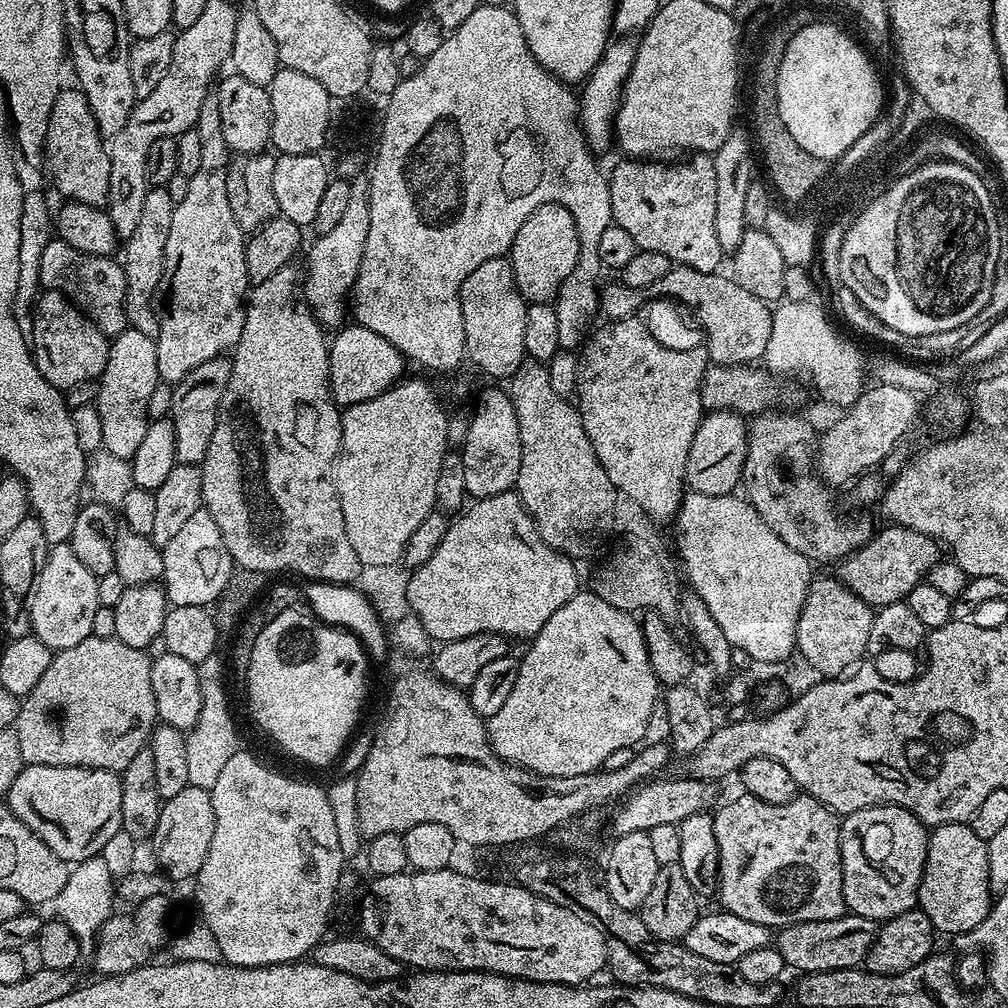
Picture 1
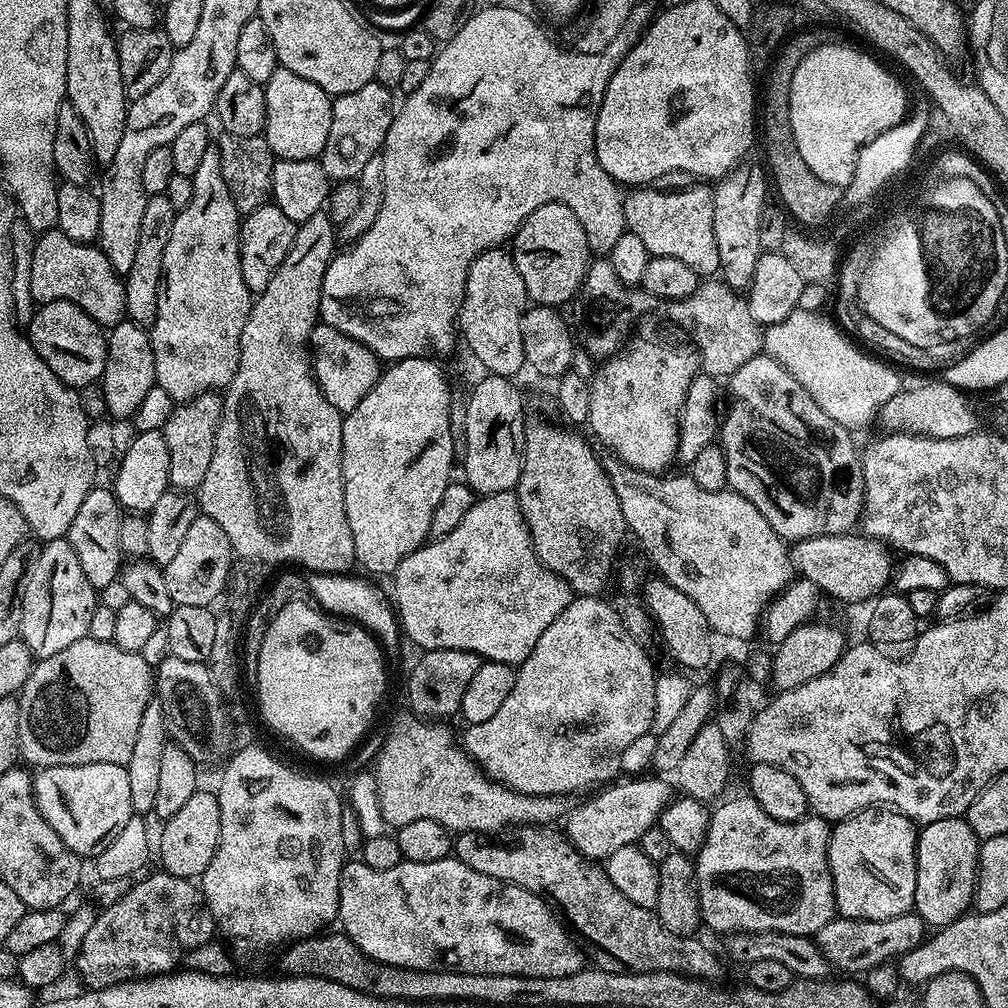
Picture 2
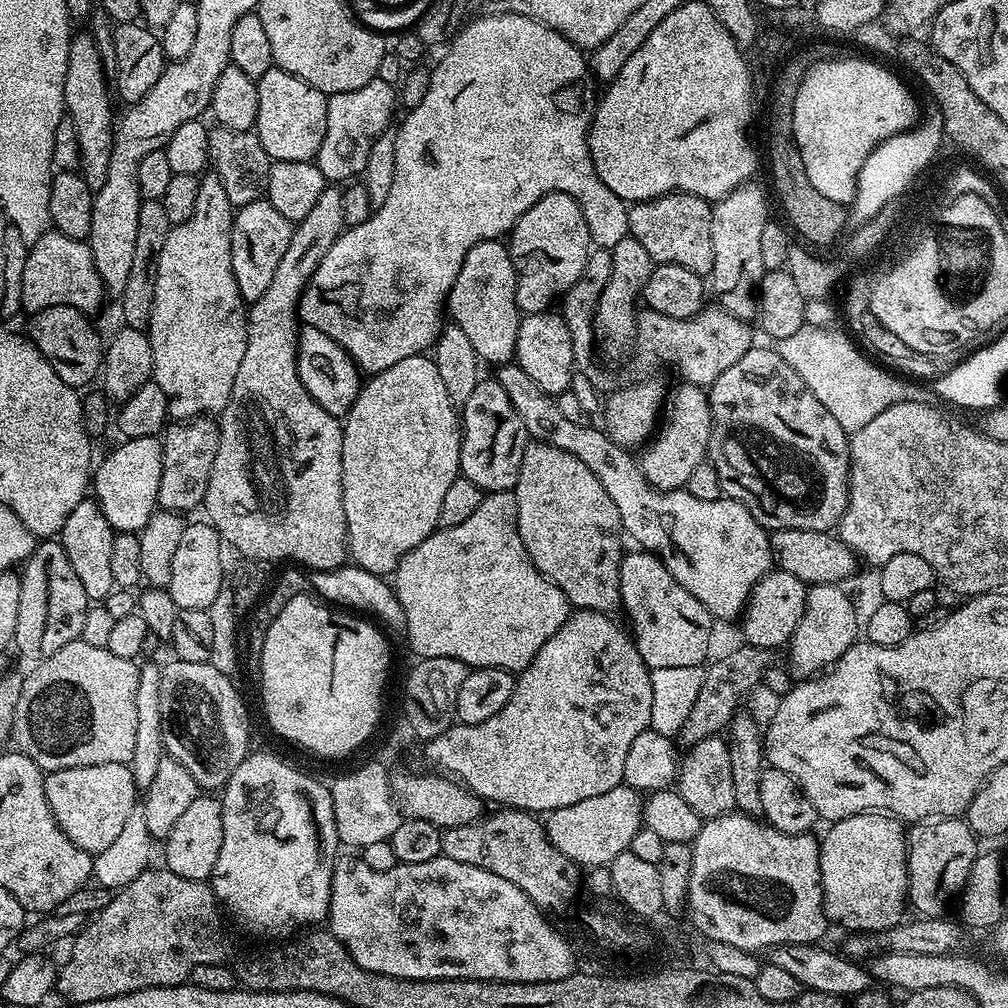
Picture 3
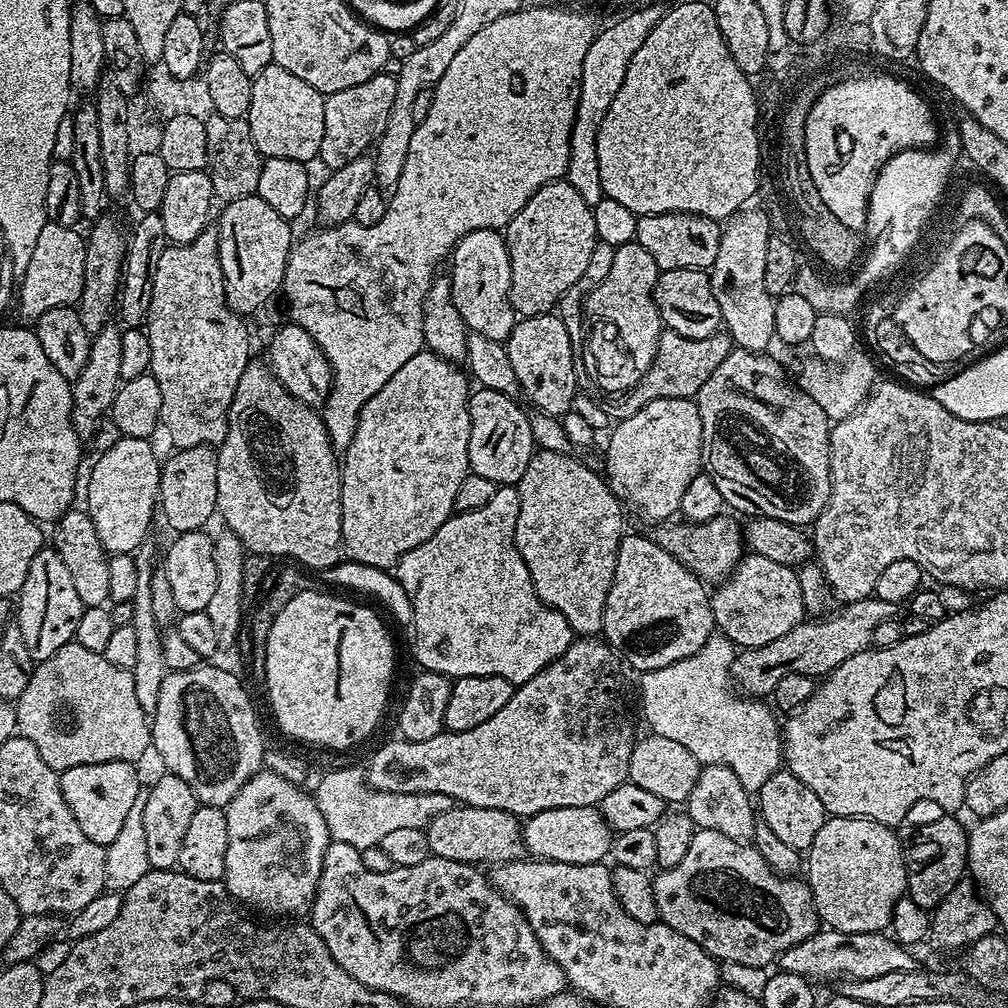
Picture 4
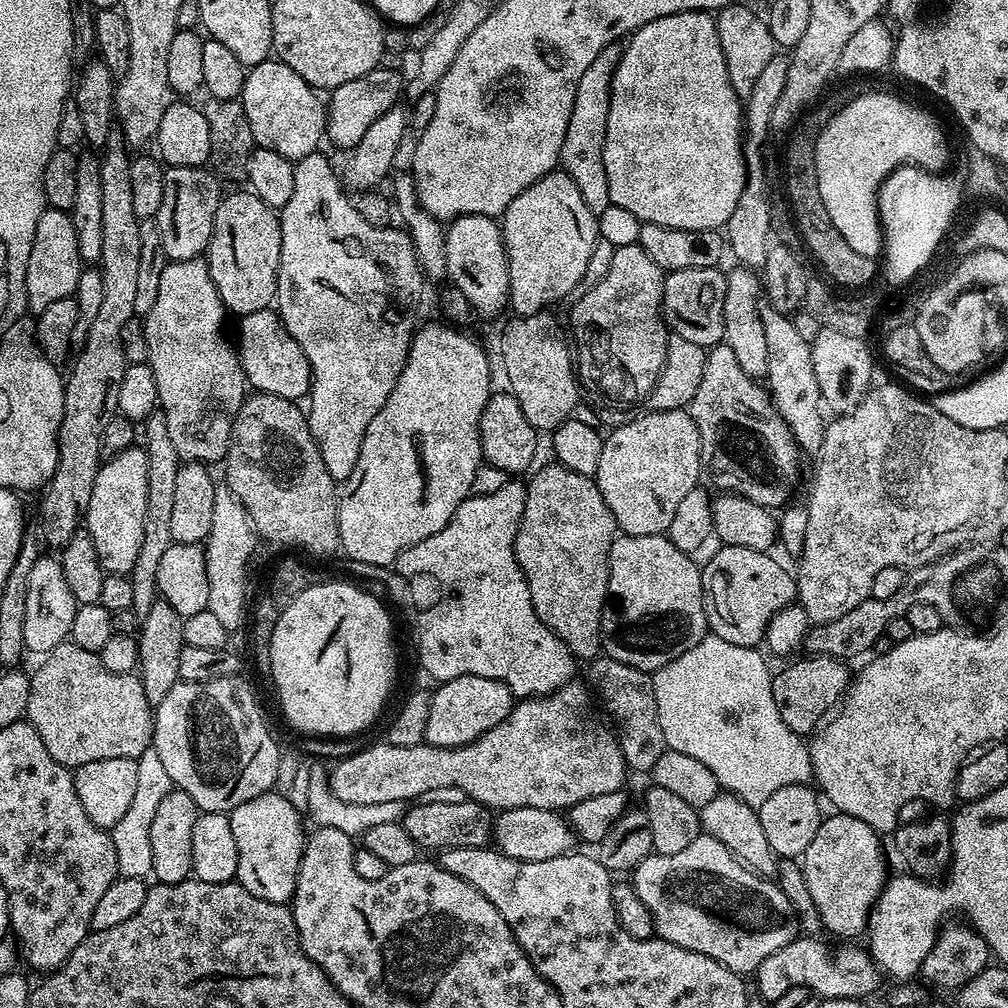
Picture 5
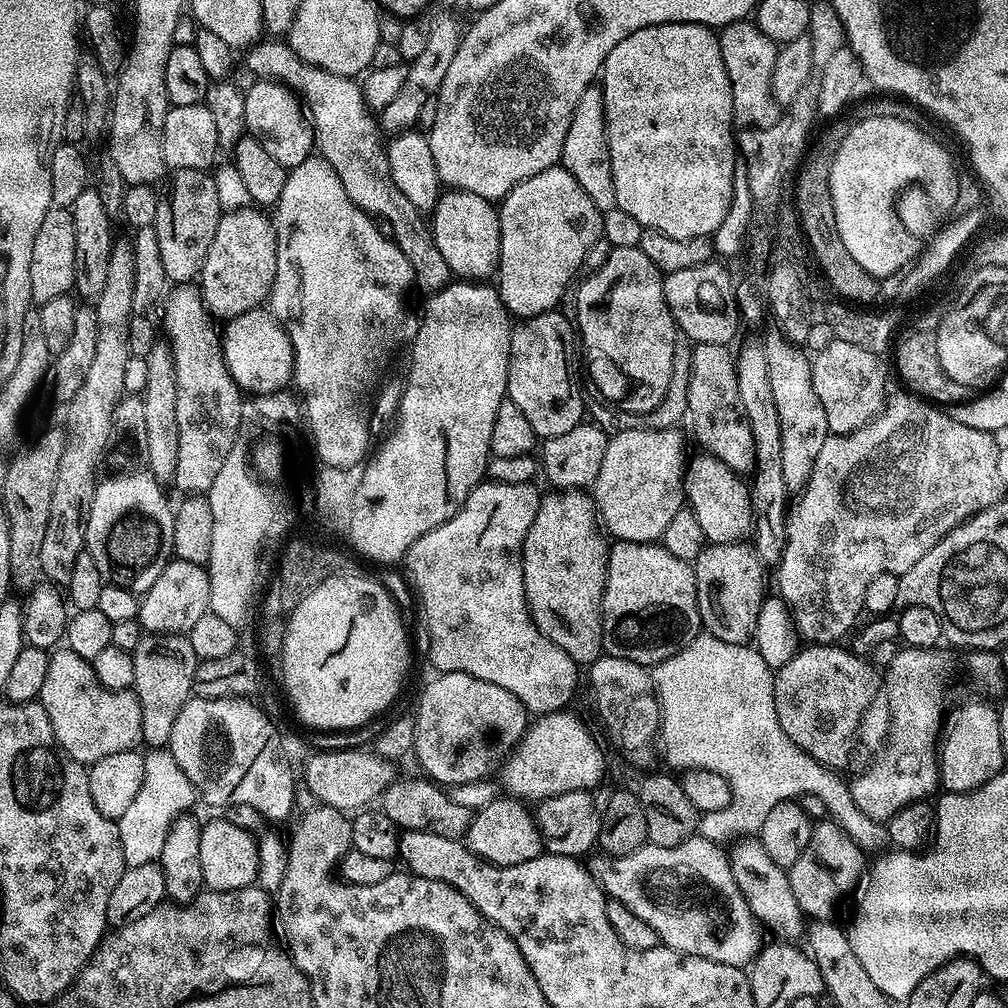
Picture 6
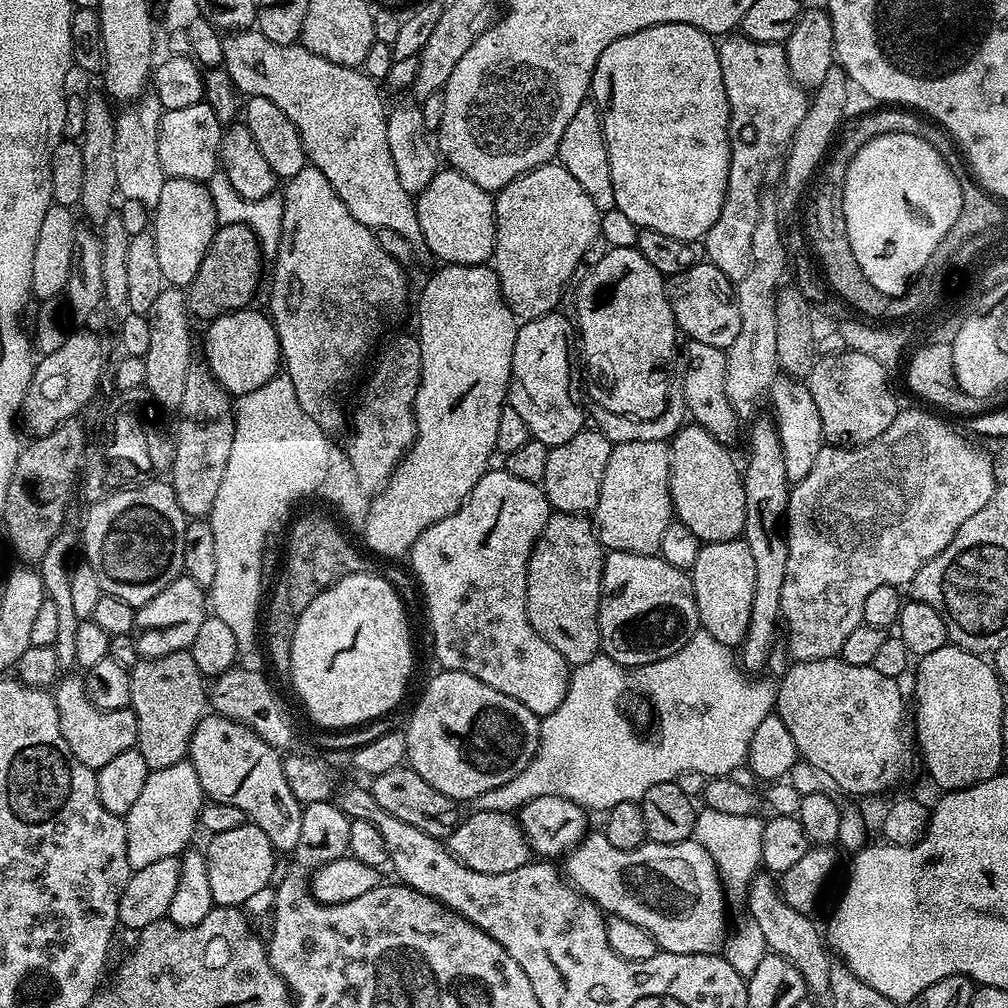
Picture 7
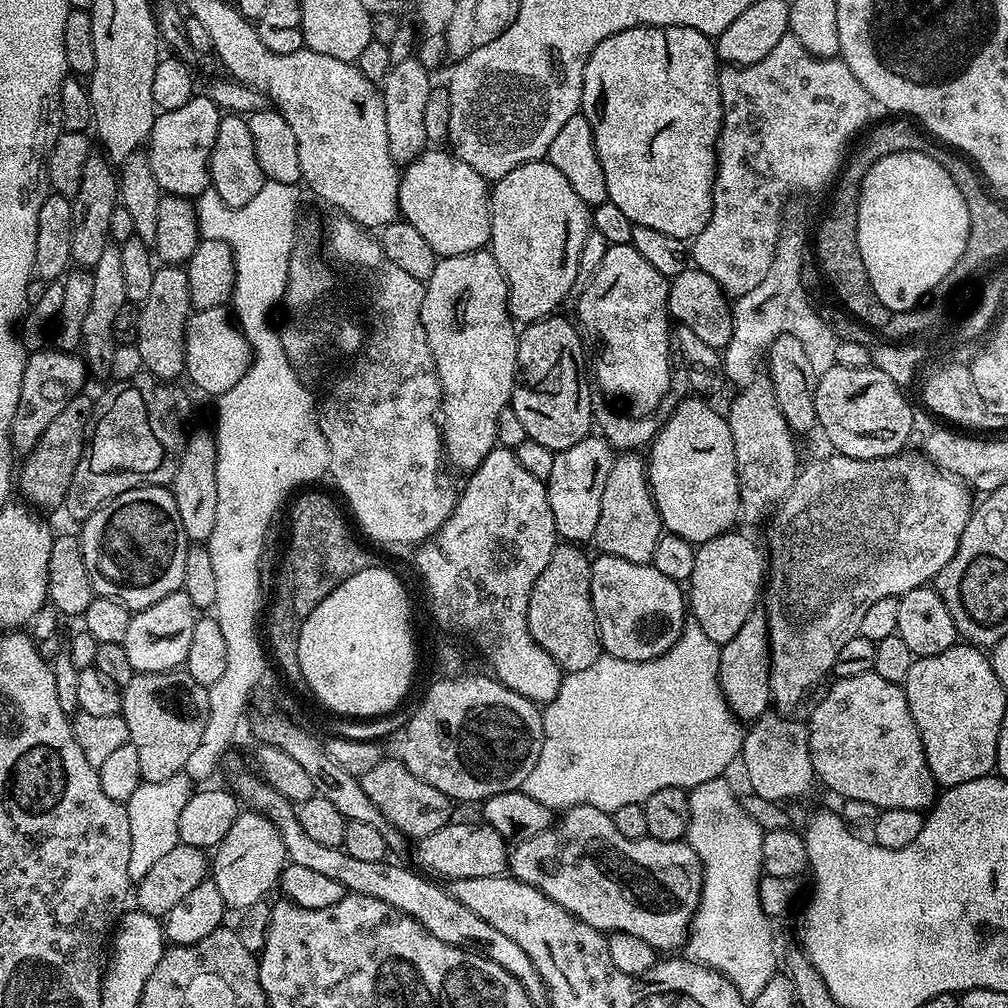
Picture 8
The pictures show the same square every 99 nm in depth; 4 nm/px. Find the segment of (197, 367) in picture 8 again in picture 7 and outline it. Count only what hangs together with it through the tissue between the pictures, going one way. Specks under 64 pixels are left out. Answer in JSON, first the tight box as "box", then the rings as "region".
{"box":[204,307,282,397],"region":[[[255,307],[240,308],[237,312],[227,312],[218,318],[207,321],[204,332],[204,360],[207,371],[212,373],[216,381],[223,386],[225,392],[231,392],[233,397],[250,394],[250,390],[258,390],[270,378],[274,378],[282,368],[280,343],[276,328],[271,319],[263,311],[255,312]]]}

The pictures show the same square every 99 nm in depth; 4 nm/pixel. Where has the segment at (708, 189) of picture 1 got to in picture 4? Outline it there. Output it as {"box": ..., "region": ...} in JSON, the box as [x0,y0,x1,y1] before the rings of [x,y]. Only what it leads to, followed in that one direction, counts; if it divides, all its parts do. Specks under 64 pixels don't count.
{"box":[635,212,721,272],"region":[[[663,212],[639,217],[635,243],[654,257],[661,272],[666,270],[708,270],[718,258],[721,225],[697,212]]]}

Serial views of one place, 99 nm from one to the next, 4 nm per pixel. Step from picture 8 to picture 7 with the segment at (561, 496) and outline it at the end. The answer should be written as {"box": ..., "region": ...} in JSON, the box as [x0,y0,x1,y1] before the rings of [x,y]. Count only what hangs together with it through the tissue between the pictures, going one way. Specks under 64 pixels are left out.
{"box":[542,430,613,514],"region":[[[595,430],[579,432],[570,438],[570,442],[549,447],[542,487],[548,495],[549,505],[556,512],[588,514],[595,509],[602,490],[602,474],[606,474],[606,462],[610,462],[613,447],[607,438]]]}

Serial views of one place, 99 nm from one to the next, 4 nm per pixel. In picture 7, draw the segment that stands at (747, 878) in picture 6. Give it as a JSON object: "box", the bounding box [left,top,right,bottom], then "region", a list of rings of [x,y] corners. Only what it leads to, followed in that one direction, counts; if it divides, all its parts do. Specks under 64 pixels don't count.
{"box":[746,874,830,997],"region":[[[758,874],[749,884],[746,893],[747,908],[749,914],[752,915],[749,916],[751,923],[756,924],[758,930],[762,930],[765,945],[775,955],[789,960],[800,971],[807,991],[813,997],[827,997],[830,986],[830,954],[826,949],[826,940],[821,929],[819,932],[815,922],[812,921],[813,917],[794,910],[794,906],[786,903],[780,894],[777,881],[768,874]]]}

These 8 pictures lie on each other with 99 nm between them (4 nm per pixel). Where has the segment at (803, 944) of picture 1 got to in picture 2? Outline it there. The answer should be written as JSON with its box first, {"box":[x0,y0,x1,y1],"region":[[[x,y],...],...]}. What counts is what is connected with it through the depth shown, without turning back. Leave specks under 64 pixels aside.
{"box":[814,912,926,974],"region":[[[915,912],[898,915],[892,919],[854,919],[840,916],[826,922],[822,930],[818,930],[814,937],[820,953],[828,960],[833,969],[840,974],[864,974],[879,964],[887,963],[899,958],[914,949],[926,938],[926,925]]]}

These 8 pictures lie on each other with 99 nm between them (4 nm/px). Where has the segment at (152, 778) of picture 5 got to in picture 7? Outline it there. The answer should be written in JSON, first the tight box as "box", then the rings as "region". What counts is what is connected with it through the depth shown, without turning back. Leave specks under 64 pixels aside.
{"box":[124,760,202,870],"region":[[[183,760],[174,766],[151,769],[146,785],[142,786],[137,801],[124,817],[127,826],[126,856],[132,870],[150,866],[164,857],[177,857],[192,838],[202,802],[201,782],[191,761]]]}

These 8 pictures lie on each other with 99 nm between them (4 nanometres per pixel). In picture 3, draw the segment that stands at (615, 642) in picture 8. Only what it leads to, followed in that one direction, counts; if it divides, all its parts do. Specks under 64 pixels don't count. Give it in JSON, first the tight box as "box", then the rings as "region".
{"box":[620,551,714,670],"region":[[[629,551],[620,562],[620,602],[632,623],[630,635],[642,662],[650,670],[670,666],[699,669],[709,659],[714,617],[686,586],[678,586],[674,574],[653,552],[635,551]]]}

